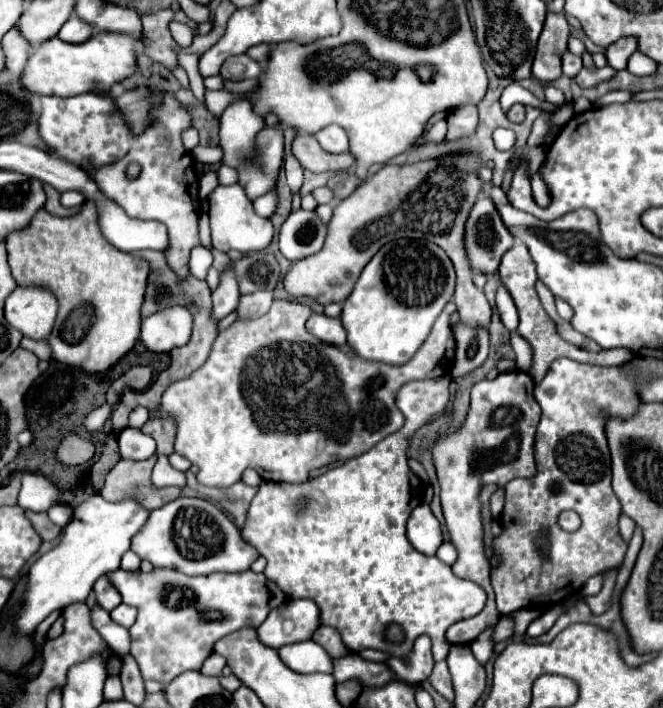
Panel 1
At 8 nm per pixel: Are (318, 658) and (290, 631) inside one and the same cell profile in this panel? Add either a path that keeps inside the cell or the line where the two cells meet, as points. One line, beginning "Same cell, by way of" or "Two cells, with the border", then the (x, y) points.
Two cells, with the border (277, 650), (280, 649), (280, 647), (283, 647), (284, 645), (296, 644), (312, 640)

